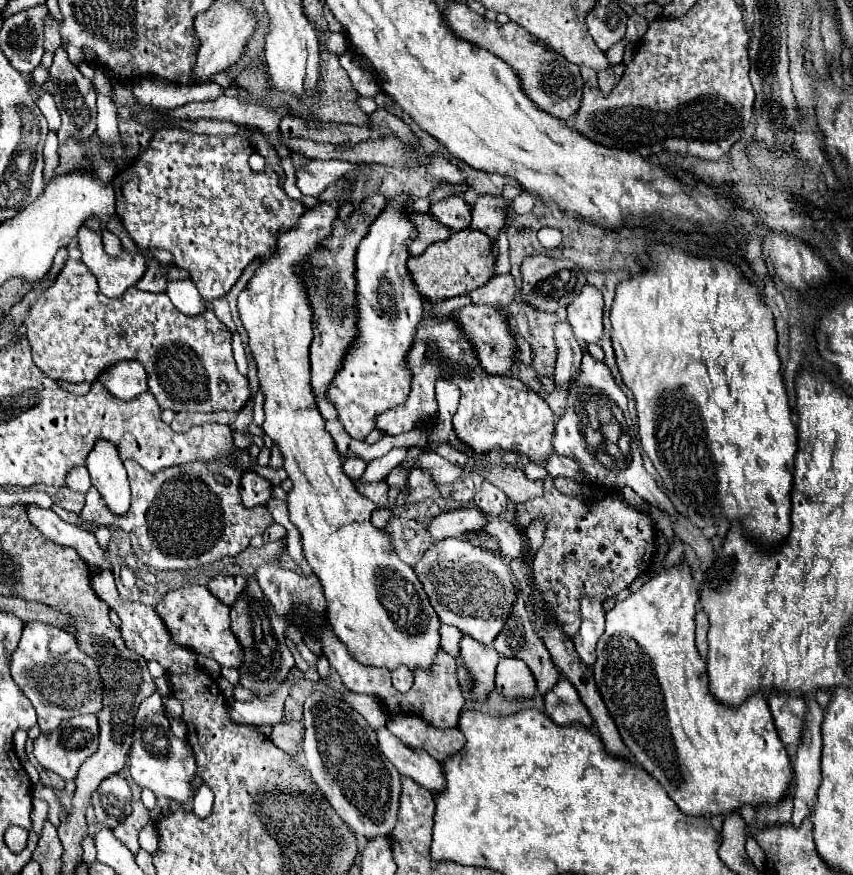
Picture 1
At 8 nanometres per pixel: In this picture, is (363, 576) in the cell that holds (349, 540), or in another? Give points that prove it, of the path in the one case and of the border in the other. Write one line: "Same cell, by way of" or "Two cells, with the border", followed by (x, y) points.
Same cell, by way of (356, 558)

